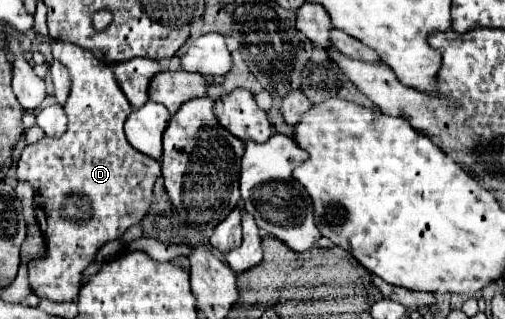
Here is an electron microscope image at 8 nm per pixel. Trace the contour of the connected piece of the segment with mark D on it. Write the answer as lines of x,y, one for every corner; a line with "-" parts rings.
54,42
52,54
70,72
72,86
64,104
66,116
70,120
68,130
58,138
44,136
36,144
26,146
18,162
18,180
28,182
34,190
34,214
46,242
46,258
28,264
30,288
38,298
48,298
52,302
74,302
84,270
94,262
98,250
106,242
120,238
130,226
138,224
148,214
154,182
160,174
160,164
134,150
124,136
124,122
132,112
132,106
122,94
112,66
102,64
92,52
70,42

